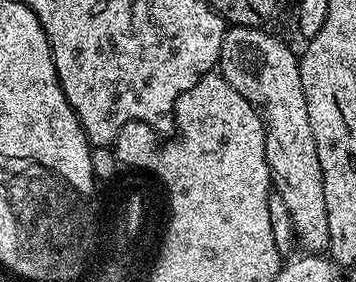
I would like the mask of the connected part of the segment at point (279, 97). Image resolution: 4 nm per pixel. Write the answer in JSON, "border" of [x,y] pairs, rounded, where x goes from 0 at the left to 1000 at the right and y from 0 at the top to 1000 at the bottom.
{"border":[[[652,92],[624,135],[612,252],[618,266],[719,379],[742,436],[747,574],[764,606],[764,660],[792,695],[812,745],[829,862],[865,901],[899,901],[921,876],[904,592],[885,532],[882,465],[871,454],[860,340],[840,259],[843,216],[775,128],[742,99]]]}

